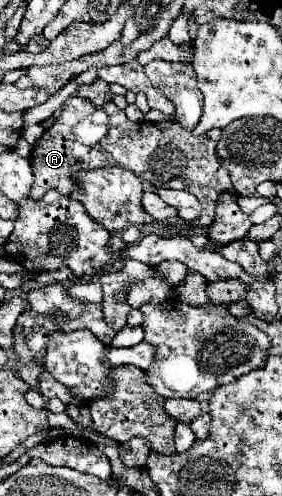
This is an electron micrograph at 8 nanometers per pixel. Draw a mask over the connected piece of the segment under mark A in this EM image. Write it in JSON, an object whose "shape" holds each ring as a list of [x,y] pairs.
{"shape":[[[72,96],[66,106],[60,110],[56,122],[44,132],[42,140],[36,144],[36,148],[32,150],[30,154],[30,164],[32,164],[32,174],[34,174],[34,184],[32,184],[32,190],[30,190],[30,198],[32,200],[40,200],[44,196],[46,190],[60,190],[60,194],[68,196],[72,192],[72,186],[76,186],[74,182],[70,182],[70,174],[72,172],[78,172],[78,170],[86,170],[86,168],[96,168],[96,166],[106,166],[110,164],[108,156],[98,148],[90,148],[90,146],[84,146],[84,144],[78,144],[72,136],[72,128],[76,126],[76,122],[84,116],[88,116],[90,112],[94,112],[94,104],[84,100],[84,98],[78,98],[78,96]]]}

